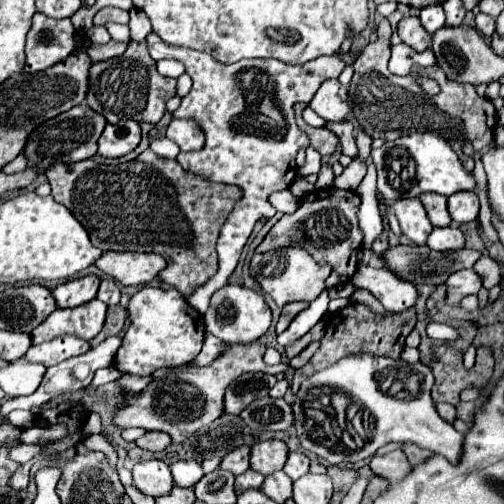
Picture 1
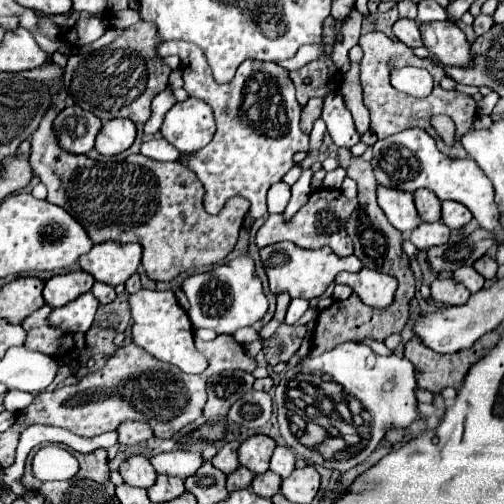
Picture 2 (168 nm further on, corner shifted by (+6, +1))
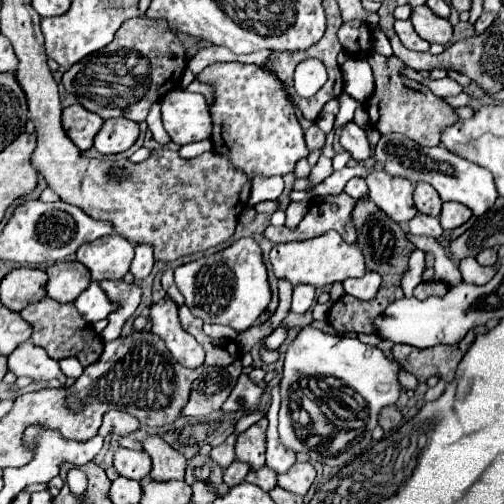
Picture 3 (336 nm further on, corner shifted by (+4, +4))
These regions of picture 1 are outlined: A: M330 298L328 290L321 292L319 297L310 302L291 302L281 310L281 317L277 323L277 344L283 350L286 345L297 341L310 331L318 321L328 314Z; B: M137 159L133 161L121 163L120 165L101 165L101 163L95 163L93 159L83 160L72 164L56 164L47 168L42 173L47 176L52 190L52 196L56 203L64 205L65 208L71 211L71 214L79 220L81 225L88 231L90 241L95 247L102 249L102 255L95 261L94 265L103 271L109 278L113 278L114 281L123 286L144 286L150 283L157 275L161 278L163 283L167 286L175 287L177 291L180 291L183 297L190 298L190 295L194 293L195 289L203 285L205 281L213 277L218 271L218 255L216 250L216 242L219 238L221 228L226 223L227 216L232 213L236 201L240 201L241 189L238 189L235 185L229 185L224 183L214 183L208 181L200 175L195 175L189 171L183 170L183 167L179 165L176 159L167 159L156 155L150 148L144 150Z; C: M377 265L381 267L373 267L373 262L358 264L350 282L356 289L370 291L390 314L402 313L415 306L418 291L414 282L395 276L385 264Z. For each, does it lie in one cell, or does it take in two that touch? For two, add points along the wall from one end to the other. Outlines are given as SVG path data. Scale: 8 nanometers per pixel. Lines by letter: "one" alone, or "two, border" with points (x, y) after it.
A: two, border (308, 302), (307, 306), (278, 334)
B: two, border (103, 251), (156, 252), (166, 262), (166, 265), (158, 274)
C: one

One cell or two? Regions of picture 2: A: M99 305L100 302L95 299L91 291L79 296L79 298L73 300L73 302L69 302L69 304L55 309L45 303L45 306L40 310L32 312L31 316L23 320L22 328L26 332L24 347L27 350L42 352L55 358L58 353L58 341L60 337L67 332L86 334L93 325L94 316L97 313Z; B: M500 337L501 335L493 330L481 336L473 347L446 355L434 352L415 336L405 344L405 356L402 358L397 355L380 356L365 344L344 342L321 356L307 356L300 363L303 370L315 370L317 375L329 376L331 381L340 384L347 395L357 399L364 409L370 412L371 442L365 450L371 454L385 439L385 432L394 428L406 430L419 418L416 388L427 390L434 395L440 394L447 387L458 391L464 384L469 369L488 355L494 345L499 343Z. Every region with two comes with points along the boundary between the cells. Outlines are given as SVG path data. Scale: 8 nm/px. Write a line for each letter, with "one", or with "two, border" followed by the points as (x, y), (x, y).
A: two, border (54, 309), (48, 315), (47, 323), (63, 333)
B: two, border (403, 357), (406, 357), (414, 366), (418, 387)

